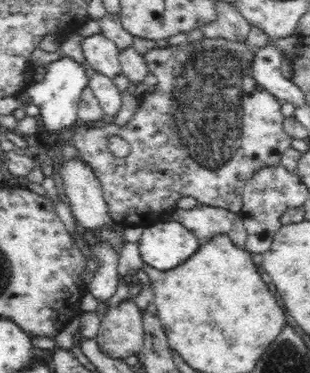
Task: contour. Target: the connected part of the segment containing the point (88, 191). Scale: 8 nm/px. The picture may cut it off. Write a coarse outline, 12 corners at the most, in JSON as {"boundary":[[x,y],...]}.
{"boundary":[[80,157],[59,173],[72,216],[97,233],[112,221],[100,180]]}

